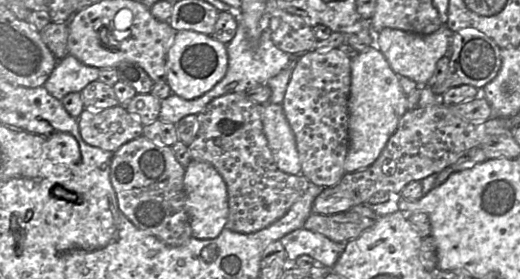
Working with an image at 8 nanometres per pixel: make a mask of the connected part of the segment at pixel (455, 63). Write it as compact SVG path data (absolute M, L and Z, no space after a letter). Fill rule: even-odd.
M462 29L452 33L449 45L449 65L445 80L432 86L436 95L460 85L471 85L482 90L498 74L502 64L501 49L488 36L476 29Z

